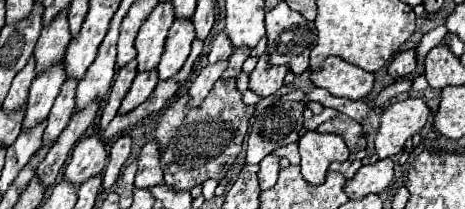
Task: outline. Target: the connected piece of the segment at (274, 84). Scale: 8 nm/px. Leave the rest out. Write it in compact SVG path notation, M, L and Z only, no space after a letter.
M264 54L258 58L258 64L250 74L250 90L254 90L260 96L272 96L282 88L284 76L288 72L288 66L272 66L268 54Z

